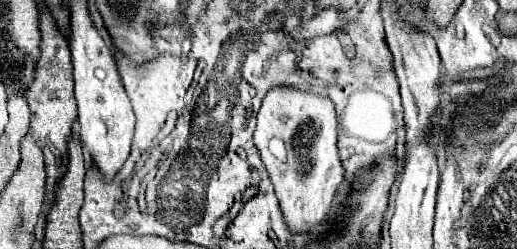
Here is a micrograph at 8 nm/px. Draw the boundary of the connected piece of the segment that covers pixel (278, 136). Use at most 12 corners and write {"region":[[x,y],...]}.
{"region":[[277,86],[255,146],[283,216],[329,216],[343,166],[329,98]]}

